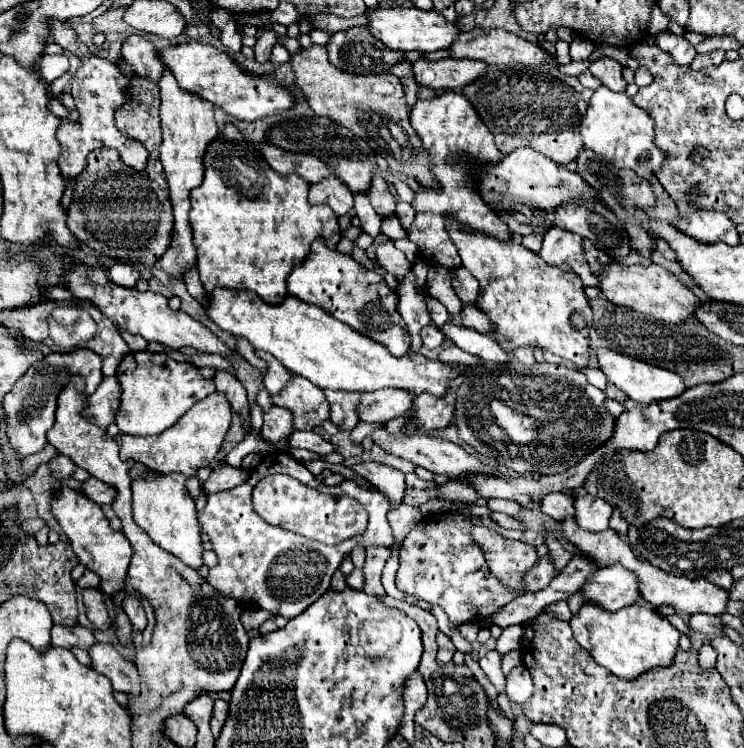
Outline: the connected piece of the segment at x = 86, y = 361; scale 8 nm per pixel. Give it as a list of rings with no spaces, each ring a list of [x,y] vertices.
[[[75,350],[65,354],[51,352],[41,362],[35,362],[23,378],[13,386],[13,390],[3,398],[3,410],[5,410],[5,422],[7,422],[7,438],[13,448],[13,452],[21,458],[31,456],[47,444],[45,432],[51,428],[51,420],[57,408],[57,396],[67,384],[67,372],[79,374],[85,378],[85,394],[93,394],[103,380],[101,374],[101,358],[91,350]]]

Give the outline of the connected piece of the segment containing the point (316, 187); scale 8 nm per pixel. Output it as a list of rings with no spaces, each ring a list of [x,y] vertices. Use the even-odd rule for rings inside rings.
[[[329,176],[309,186],[309,202],[329,204],[337,216],[345,216],[353,208],[353,192],[347,190],[339,178]]]

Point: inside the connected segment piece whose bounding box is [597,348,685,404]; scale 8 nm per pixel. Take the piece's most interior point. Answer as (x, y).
(642, 382)

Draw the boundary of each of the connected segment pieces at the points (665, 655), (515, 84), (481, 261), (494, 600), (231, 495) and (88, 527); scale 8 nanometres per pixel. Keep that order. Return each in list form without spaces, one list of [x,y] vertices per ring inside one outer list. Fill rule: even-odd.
[[[585,602],[569,624],[575,640],[591,652],[595,662],[623,680],[635,680],[647,670],[671,666],[681,638],[679,630],[655,614],[649,606],[627,606],[615,614],[609,614],[597,604]]]
[[[489,66],[485,76],[467,84],[461,94],[473,104],[485,126],[493,132],[503,154],[519,146],[529,146],[557,164],[569,164],[583,148],[579,134],[587,102],[581,98],[583,86],[553,66]]]
[[[447,222],[451,242],[457,246],[463,266],[479,280],[477,306],[495,326],[495,340],[505,352],[517,348],[541,348],[557,354],[575,366],[587,366],[591,358],[589,328],[593,312],[577,274],[547,264],[541,256],[519,242],[499,242],[481,232]]]
[[[443,512],[419,522],[403,540],[395,580],[397,588],[415,598],[421,598],[423,602],[441,606],[453,628],[459,628],[465,622],[493,616],[521,594],[543,590],[555,578],[553,560],[547,556],[545,544],[539,548],[541,560],[527,572],[523,590],[507,590],[501,582],[497,582],[483,558],[483,552],[479,550],[479,544],[475,538],[471,538],[471,526],[481,524],[488,527],[488,520],[493,521],[488,516],[463,518],[461,514]]]
[[[287,452],[269,454],[263,458],[263,462],[253,470],[247,482],[225,490],[215,492],[207,496],[205,508],[199,512],[201,528],[211,536],[211,544],[219,556],[219,564],[209,570],[207,582],[215,586],[221,594],[235,598],[243,604],[257,604],[263,610],[275,612],[285,618],[295,618],[305,608],[309,608],[319,596],[323,596],[325,590],[329,590],[329,582],[333,572],[341,566],[341,562],[351,554],[355,546],[383,546],[389,548],[393,544],[393,530],[387,522],[387,500],[381,492],[361,488],[353,480],[345,480],[339,486],[325,486],[319,482],[301,462],[293,460]],[[283,472],[297,480],[307,482],[307,486],[313,486],[325,494],[333,496],[357,496],[357,500],[365,506],[369,512],[369,526],[363,536],[357,536],[355,540],[341,542],[337,546],[325,546],[321,542],[303,538],[299,534],[287,532],[283,528],[267,524],[259,514],[255,514],[251,504],[251,492],[257,486],[257,482],[269,474]]]
[[[61,488],[59,496],[53,500],[51,508],[53,508],[53,514],[59,520],[65,536],[69,538],[69,544],[71,544],[73,552],[77,554],[79,562],[85,564],[89,570],[93,570],[101,578],[99,590],[107,596],[123,592],[133,550],[131,550],[131,544],[127,542],[127,538],[119,530],[113,530],[109,526],[109,520],[105,518],[103,510],[95,502],[85,498],[81,492],[71,490],[71,488]]]

